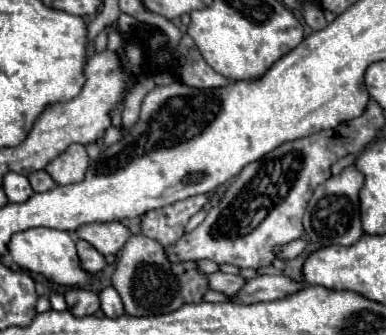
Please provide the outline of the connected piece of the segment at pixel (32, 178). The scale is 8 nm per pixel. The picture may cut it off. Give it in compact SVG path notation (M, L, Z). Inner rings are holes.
M33 171L29 175L29 183L31 183L35 193L41 193L45 189L53 189L53 185L55 185L55 181L45 171Z

